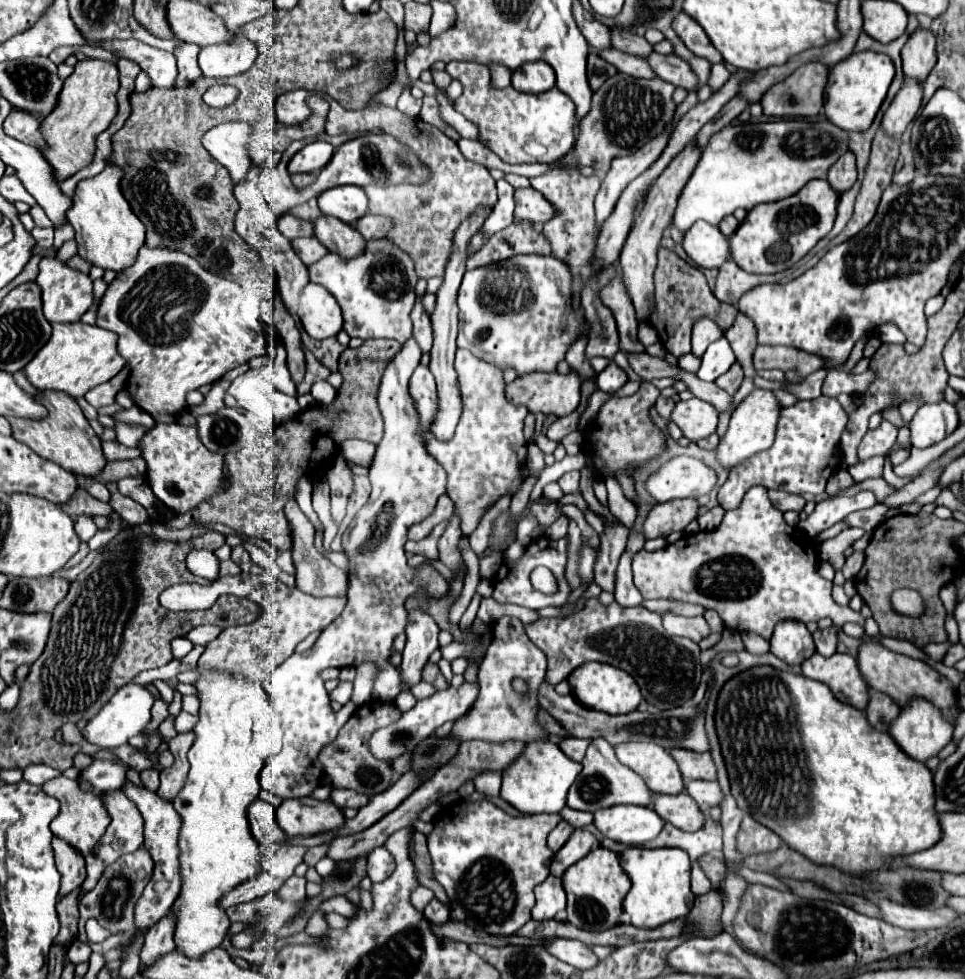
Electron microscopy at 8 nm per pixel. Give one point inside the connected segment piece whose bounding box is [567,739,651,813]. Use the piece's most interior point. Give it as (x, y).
(604, 782)

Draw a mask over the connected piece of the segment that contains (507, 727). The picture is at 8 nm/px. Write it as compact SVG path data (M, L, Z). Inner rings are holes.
M503 617L493 625L493 641L485 653L485 659L479 667L479 697L473 705L473 709L467 713L467 717L461 717L455 721L453 735L459 741L469 741L469 739L483 739L491 743L501 743L501 741L539 741L545 739L545 731L535 723L537 715L537 687L545 679L547 671L547 659L545 653L535 647L523 629L523 623L519 619ZM513 677L523 677L529 683L529 697L521 697L513 691L511 679Z

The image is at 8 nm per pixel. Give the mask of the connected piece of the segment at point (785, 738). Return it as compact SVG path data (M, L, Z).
M755 665L751 669L745 669L741 673L733 675L721 687L719 697L717 697L717 707L715 707L715 729L717 729L721 753L725 759L729 783L731 783L731 795L735 797L739 809L743 809L745 813L755 817L755 821L759 821L761 825L775 831L791 849L803 853L811 861L835 865L847 873L863 873L863 871L881 869L891 857L901 857L901 855L909 855L915 851L923 851L939 841L941 827L937 823L937 817L935 817L937 813L933 809L935 795L933 795L931 771L921 761L907 757L907 753L903 753L903 749L899 749L899 745L895 743L895 739L889 733L883 733L883 731L877 731L875 727L871 727L865 711L859 711L847 703L841 703L827 689L827 685L807 679L801 673L779 671L771 665Z

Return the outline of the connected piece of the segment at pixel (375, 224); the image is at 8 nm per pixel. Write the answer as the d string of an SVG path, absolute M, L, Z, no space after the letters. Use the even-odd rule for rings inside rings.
M365 215L361 219L361 225L359 225L359 231L365 239L369 237L383 237L387 235L387 231L391 229L391 223L387 217L379 217L379 215Z

